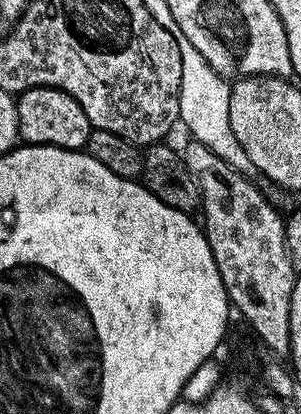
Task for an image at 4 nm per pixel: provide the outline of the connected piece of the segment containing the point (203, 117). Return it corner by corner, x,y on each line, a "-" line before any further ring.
182,34
176,36
179,45
179,53
183,61
183,81
181,82
181,96
179,97
179,109
181,110
180,122
185,123
185,127
190,131
192,138
198,143
207,145
211,153
223,157
232,164
244,164
247,153
239,145
235,133
231,129
229,120
229,92
230,84
224,83
222,72
216,71
212,65
187,41
187,37

